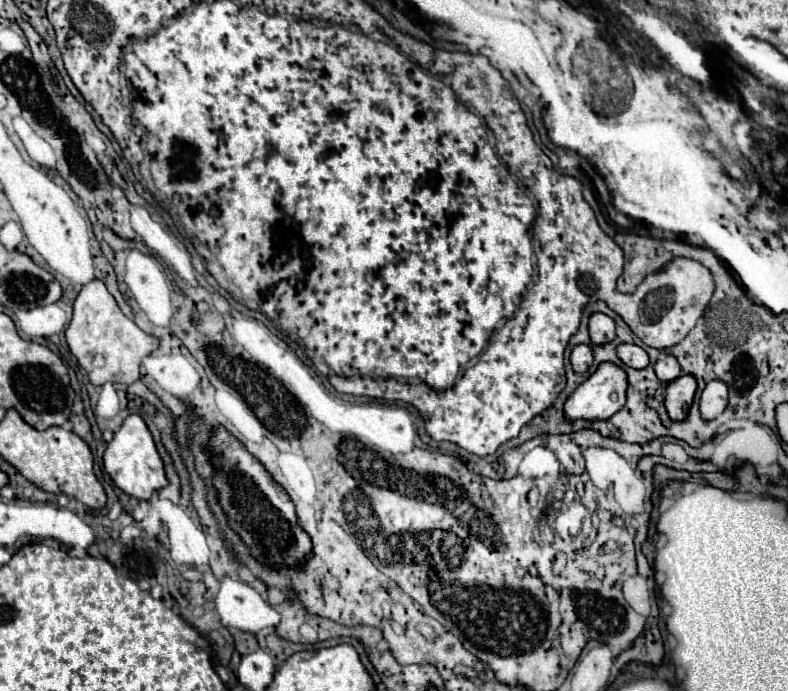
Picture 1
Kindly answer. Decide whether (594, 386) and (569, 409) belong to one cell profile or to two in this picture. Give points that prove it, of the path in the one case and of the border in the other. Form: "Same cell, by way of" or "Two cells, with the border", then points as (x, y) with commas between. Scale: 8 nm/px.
Same cell, by way of (582, 402)

